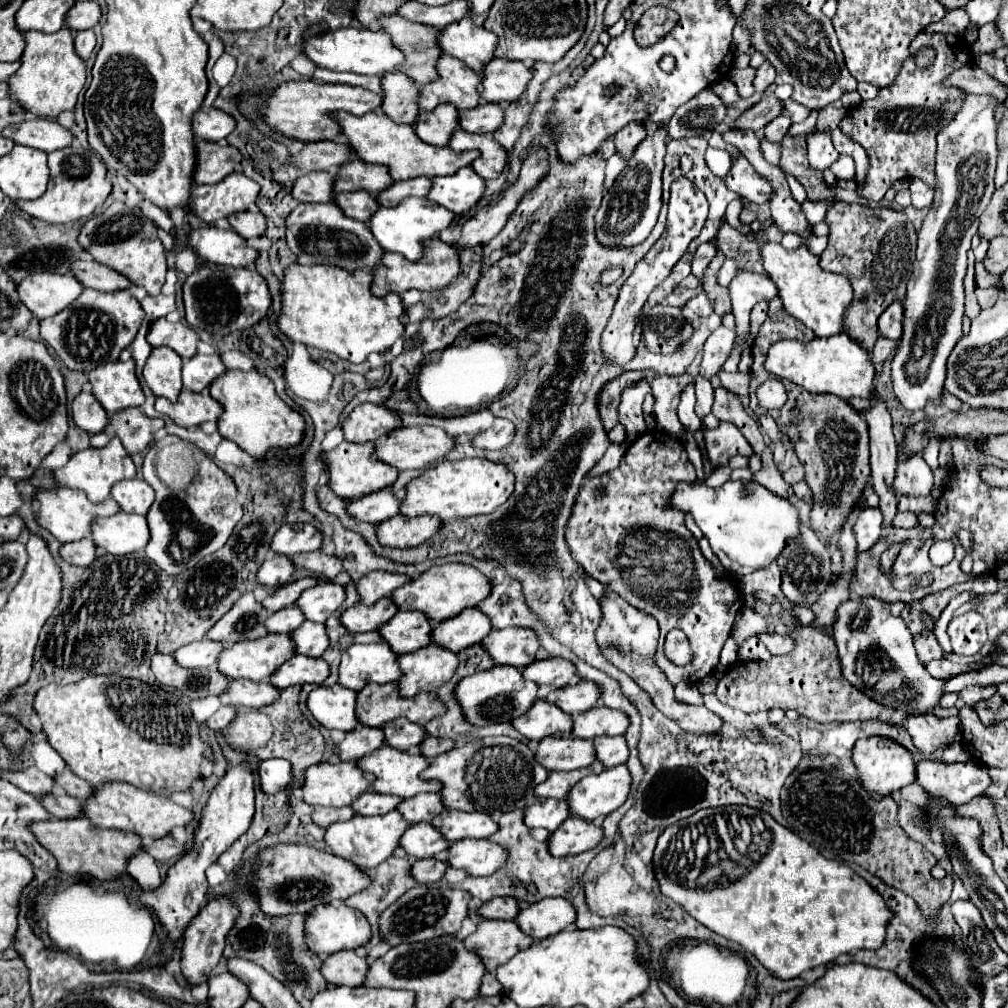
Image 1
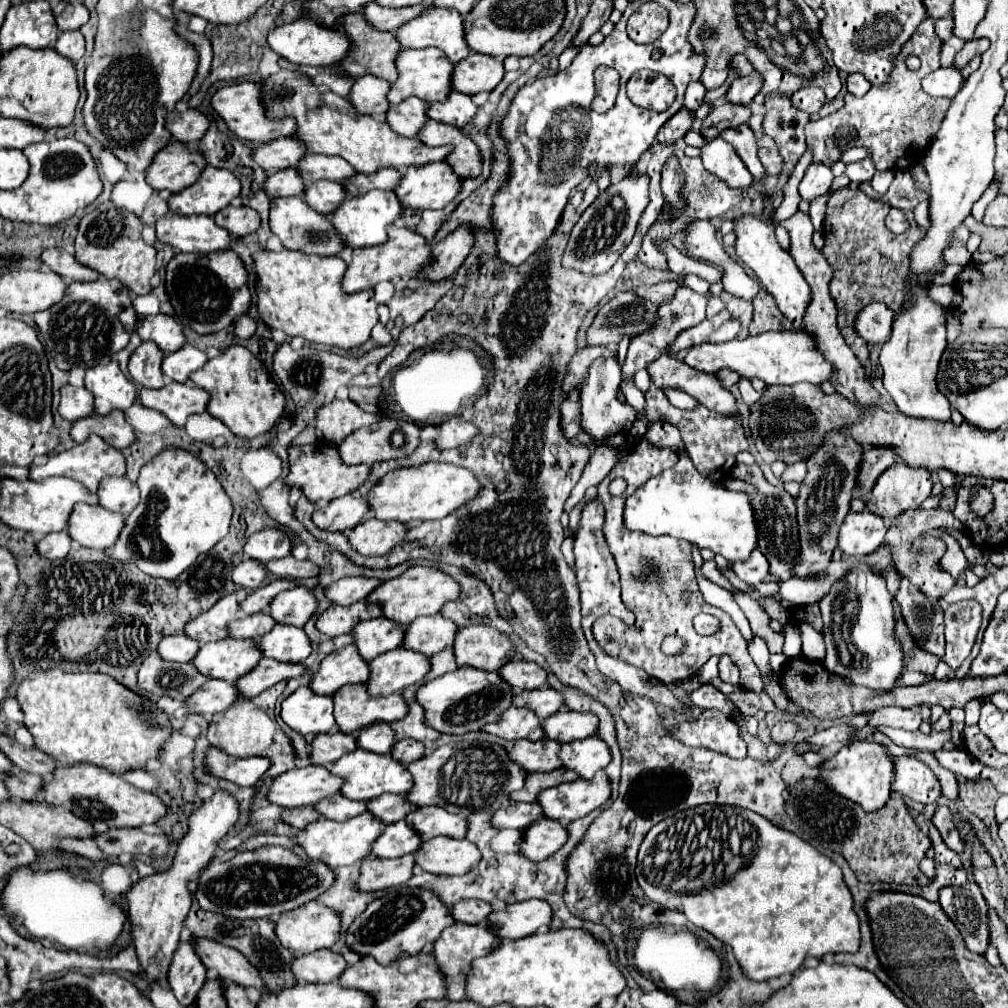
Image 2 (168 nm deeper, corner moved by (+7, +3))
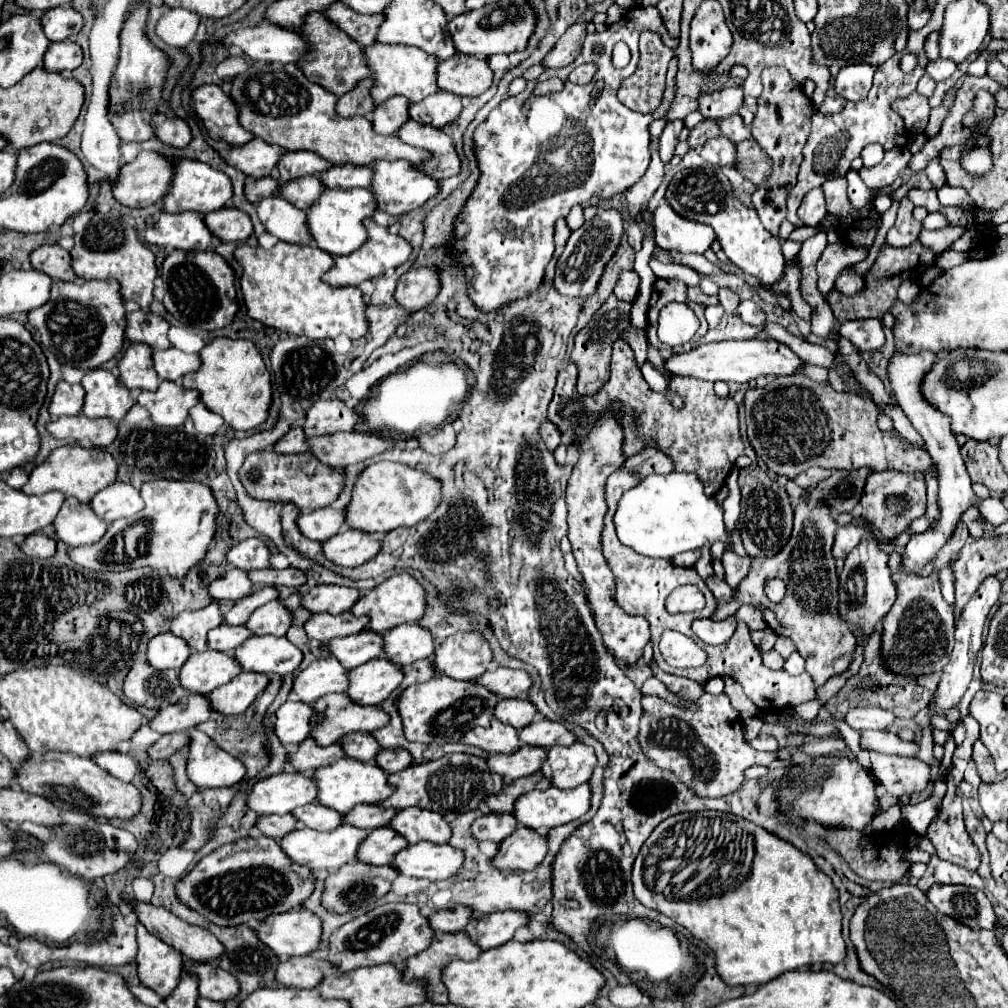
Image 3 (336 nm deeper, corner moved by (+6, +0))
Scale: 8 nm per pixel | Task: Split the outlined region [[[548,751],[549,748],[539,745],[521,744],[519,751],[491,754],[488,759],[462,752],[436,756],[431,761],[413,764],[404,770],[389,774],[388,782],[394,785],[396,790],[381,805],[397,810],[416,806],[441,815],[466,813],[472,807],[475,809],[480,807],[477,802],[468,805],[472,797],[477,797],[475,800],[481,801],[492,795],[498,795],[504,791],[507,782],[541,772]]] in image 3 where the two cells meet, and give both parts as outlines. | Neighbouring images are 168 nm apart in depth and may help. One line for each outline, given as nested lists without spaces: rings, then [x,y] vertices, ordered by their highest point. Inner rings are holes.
[[[521,744],[519,751],[514,753],[491,754],[487,763],[491,770],[500,774],[507,783],[541,772],[548,751],[549,748],[539,745]]]
[[[462,752],[436,756],[431,761],[410,765],[404,770],[389,774],[388,782],[394,785],[396,790],[383,801],[381,804],[383,807],[404,810],[416,806],[441,815],[466,813],[472,807],[478,809],[480,805],[477,802],[468,805],[472,797],[477,797],[475,800],[481,801],[492,795],[498,795],[504,791],[506,784],[500,774],[491,770],[486,757]]]

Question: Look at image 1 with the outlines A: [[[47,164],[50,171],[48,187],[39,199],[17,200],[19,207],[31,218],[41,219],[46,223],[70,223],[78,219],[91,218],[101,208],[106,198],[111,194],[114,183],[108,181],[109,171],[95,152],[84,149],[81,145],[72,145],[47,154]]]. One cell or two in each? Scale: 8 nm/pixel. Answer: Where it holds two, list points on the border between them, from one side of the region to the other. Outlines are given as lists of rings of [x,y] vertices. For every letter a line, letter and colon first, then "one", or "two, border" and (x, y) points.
A: one

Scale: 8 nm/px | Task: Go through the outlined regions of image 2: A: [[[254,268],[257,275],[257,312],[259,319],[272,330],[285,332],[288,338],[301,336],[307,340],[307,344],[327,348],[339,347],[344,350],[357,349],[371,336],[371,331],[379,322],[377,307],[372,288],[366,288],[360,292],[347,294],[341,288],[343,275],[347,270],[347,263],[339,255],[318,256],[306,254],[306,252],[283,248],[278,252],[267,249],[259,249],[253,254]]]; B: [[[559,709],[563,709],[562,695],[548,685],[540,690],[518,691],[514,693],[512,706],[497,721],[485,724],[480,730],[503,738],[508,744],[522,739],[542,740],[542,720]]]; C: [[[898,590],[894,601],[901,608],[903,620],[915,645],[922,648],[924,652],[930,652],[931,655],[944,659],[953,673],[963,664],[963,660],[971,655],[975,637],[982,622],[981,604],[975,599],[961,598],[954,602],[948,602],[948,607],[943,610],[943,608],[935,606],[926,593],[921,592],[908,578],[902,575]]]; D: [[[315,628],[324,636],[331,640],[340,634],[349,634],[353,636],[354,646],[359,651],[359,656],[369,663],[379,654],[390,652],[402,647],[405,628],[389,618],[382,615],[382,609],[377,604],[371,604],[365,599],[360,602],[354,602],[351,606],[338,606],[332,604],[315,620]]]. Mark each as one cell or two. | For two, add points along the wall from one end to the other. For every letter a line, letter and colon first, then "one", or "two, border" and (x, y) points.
A: one
B: two, border (512, 705), (529, 708), (541, 721)
C: two, border (944, 610), (943, 634), (944, 658)
D: two, border (382, 615), (359, 621), (350, 632)

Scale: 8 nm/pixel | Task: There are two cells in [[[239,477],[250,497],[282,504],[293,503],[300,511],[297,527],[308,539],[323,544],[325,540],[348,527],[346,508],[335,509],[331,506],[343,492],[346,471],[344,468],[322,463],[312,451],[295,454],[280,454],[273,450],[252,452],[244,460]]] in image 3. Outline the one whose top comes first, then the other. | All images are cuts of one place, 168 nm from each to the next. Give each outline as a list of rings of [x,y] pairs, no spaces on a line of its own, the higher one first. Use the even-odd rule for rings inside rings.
[[[273,450],[252,452],[244,460],[239,477],[250,497],[282,504],[293,503],[300,512],[331,506],[346,485],[344,468],[322,463],[316,454],[309,450],[295,454],[280,454]]]
[[[324,506],[315,511],[300,512],[297,517],[297,527],[308,539],[323,544],[325,540],[348,527],[346,508],[335,509],[332,506]]]

